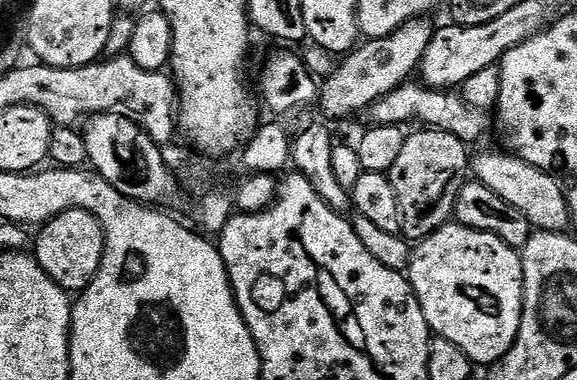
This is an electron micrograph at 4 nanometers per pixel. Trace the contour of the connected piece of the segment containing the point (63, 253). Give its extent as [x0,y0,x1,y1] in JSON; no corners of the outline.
[32,208,106,294]

